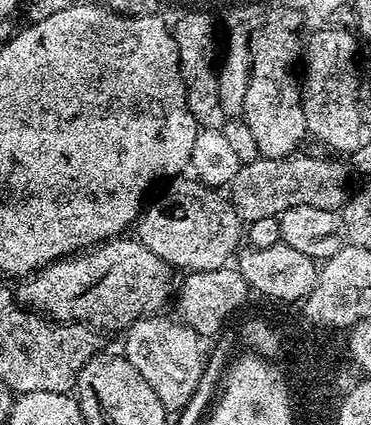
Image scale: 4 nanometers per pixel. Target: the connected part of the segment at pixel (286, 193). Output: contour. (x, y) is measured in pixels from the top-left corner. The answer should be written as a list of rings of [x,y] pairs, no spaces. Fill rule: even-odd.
[[[295,154],[286,156],[283,160],[267,160],[259,158],[251,164],[241,165],[239,172],[236,174],[233,183],[229,185],[228,192],[232,197],[232,203],[239,216],[243,221],[249,222],[256,218],[268,218],[269,216],[281,216],[284,210],[292,206],[320,206],[320,210],[339,211],[342,205],[348,199],[346,192],[346,172],[348,168],[341,159],[330,158],[334,160],[325,160],[322,156],[302,156]]]

